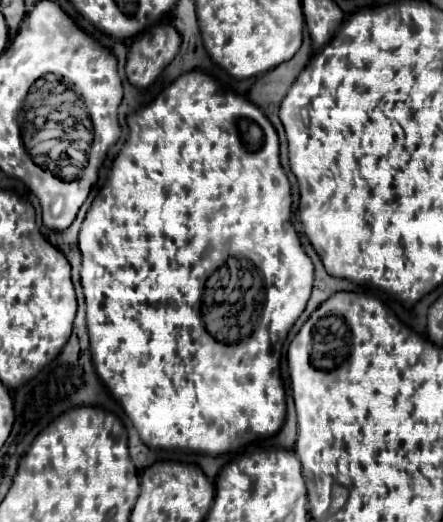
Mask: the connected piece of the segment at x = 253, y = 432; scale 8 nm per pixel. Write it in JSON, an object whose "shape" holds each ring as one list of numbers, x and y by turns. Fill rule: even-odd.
{"shape":[[189,71,175,79,171,85,166,86,158,97,129,115,129,139,123,147,123,151,117,155,111,175,99,195,93,199,87,217,83,221,81,233,79,233,79,249,83,255,83,269,81,269,81,285,85,291,85,303,87,303,87,329,89,329,89,341,93,351,93,365,97,367,97,375,103,379,103,383,109,387,109,391,115,395,115,399,123,405,127,417,133,421,135,429,139,431,141,441,151,449,189,449,199,451,205,455,223,455,223,453,237,453,243,447,247,447,251,441,259,437,275,435,283,421,285,421,285,391,281,385,279,371,279,359,281,349,287,339,289,329,297,321,297,317,303,313,305,303,311,295,313,285,313,263,305,255,297,232,290,222,291,220,291,185,281,163,279,163,279,137,271,121,263,115,263,111,253,105,251,101,234,92,224,92,219,82,211,79,209,75,201,71],[241,255,245,259,251,259,255,267,263,273,265,283,265,305,261,319,249,339,243,339,241,343,233,347,225,347,223,343,217,343,205,327,201,327,201,315,197,315,197,307,201,307,201,291,205,287,205,279,225,263,227,257]]}

